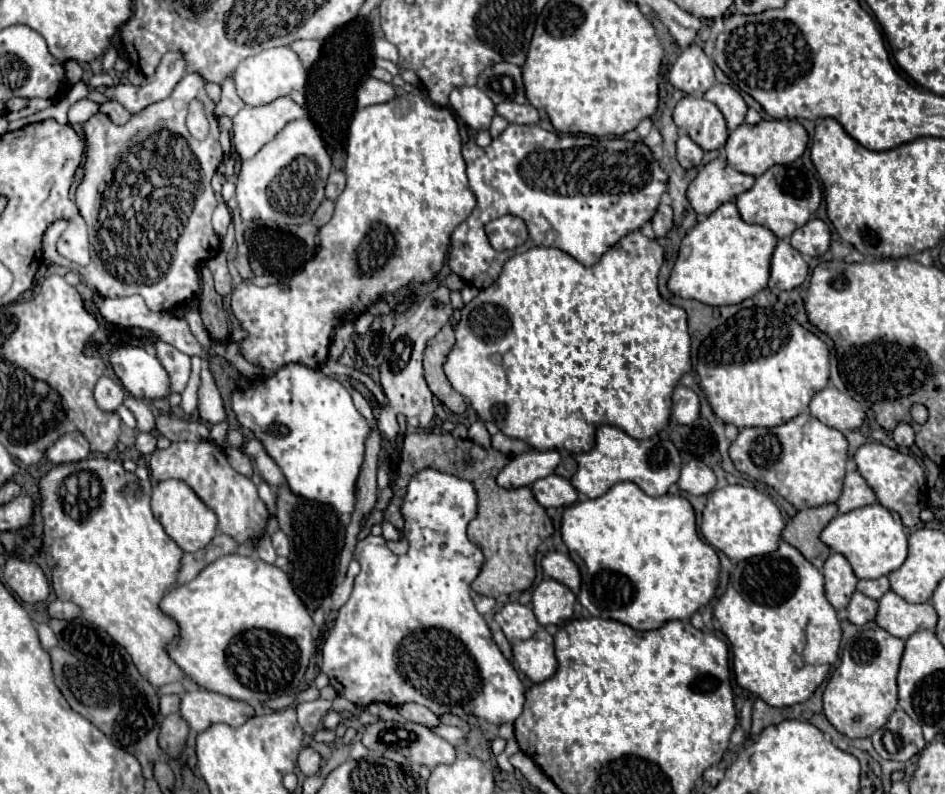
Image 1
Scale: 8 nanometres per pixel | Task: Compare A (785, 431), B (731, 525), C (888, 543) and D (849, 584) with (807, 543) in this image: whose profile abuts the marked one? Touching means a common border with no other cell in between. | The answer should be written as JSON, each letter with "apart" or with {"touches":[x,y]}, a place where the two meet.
{"A":{"touches":[817,506]},"B":{"touches":[783,528]},"C":{"touches":[820,533]},"D":{"touches":[826,560]}}

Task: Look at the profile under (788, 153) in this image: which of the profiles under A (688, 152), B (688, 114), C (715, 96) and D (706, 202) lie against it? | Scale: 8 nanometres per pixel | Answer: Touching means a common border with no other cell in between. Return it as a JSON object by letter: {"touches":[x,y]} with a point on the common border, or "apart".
{"A":"apart","B":{"touches":[726,141]},"C":{"touches":[736,127]},"D":{"touches":[736,169]}}

